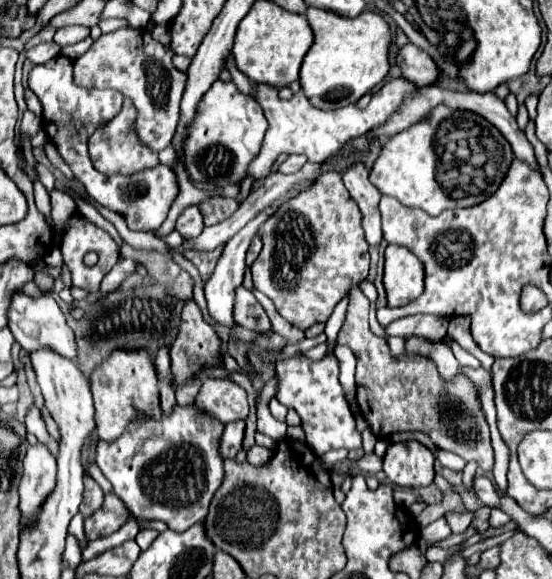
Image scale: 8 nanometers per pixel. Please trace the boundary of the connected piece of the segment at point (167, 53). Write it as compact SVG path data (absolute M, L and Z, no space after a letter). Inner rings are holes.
M127 25L109 35L101 35L91 49L75 61L75 81L81 87L109 87L121 91L125 97L131 97L139 111L135 129L141 143L161 151L171 145L177 129L179 103L187 81L187 75L173 65L173 55L173 49L165 49L147 29L133 29ZM97 49L101 49L101 59L97 59Z

